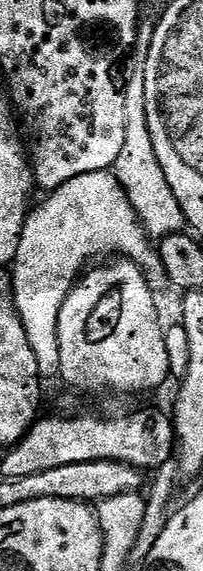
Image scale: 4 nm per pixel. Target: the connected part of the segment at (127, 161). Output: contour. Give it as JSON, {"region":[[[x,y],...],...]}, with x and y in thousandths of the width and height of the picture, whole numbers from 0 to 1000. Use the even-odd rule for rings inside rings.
{"region":[[[690,60],[665,88],[635,103],[616,142],[616,245],[576,275],[557,305],[576,320],[621,331],[621,343],[655,359],[729,413],[764,422],[833,412],[887,410],[916,399],[916,384],[867,342],[833,329],[828,313],[754,259],[749,235],[729,226],[729,200],[714,198],[714,114],[744,84],[739,60]],[[645,117],[645,121],[640,121]]]}

